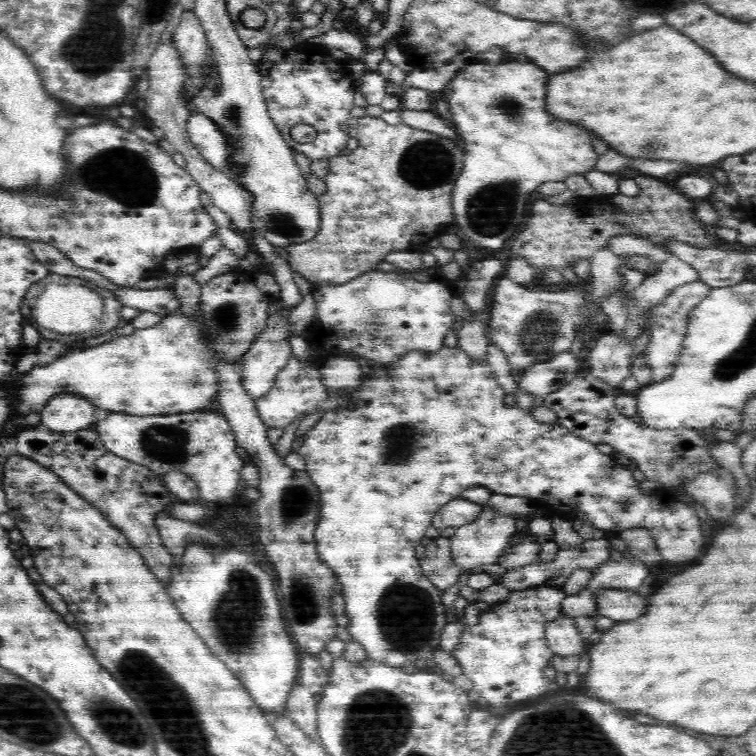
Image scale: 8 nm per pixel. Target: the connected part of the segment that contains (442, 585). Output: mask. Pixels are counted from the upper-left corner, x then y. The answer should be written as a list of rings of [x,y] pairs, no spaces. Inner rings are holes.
[[[435,537],[426,541],[424,547],[424,558],[419,559],[424,575],[441,590],[456,584],[464,569],[455,564],[451,540],[448,537]]]

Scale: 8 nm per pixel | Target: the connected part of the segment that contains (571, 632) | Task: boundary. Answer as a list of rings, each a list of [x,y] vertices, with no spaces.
[[[563,614],[557,620],[548,622],[545,627],[548,649],[560,657],[572,657],[584,654],[586,641],[581,638],[574,618]]]

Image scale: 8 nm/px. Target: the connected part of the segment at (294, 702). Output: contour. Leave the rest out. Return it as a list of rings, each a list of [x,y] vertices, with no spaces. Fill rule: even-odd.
[[[296,681],[296,684],[289,688],[288,700],[286,700],[286,715],[291,717],[304,732],[312,739],[318,739],[317,703],[314,695],[306,686]]]

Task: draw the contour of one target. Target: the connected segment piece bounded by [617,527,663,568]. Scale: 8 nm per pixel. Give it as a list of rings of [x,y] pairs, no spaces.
[[[626,528],[618,534],[620,540],[624,540],[630,554],[635,556],[637,560],[642,560],[644,564],[648,564],[656,568],[663,560],[661,552],[658,550],[654,536],[645,528]]]

